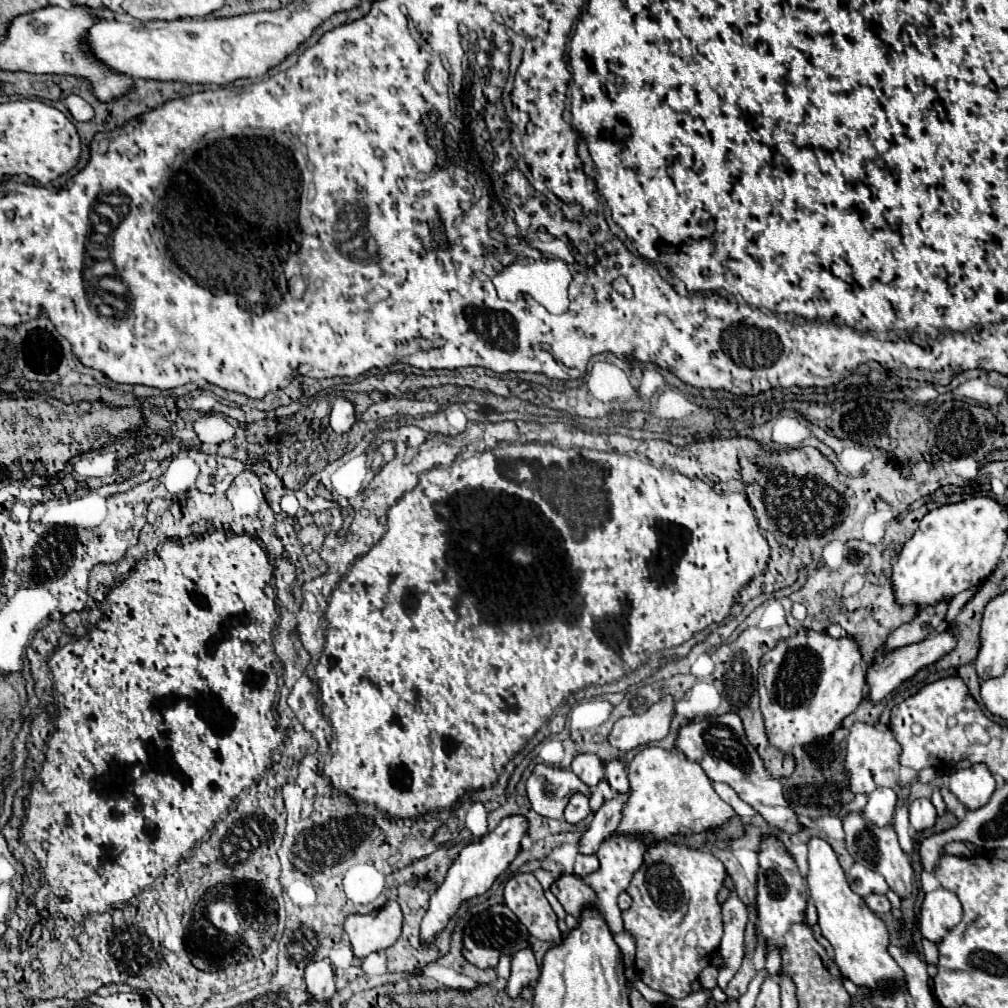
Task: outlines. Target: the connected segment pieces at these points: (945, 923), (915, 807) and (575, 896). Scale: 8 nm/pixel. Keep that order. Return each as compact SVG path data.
M940 886L938 890L926 894L920 912L920 930L924 938L938 944L940 938L944 938L948 930L956 926L960 920L962 906L954 892Z
M916 798L910 802L910 824L916 830L932 828L936 822L936 806L932 804L932 798Z
M564 872L554 884L552 894L558 898L558 902L564 906L566 914L572 914L578 918L582 908L596 906L596 892L576 874Z

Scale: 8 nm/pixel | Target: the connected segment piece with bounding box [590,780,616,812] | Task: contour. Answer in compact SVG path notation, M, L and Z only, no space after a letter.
M600 780L600 784L592 788L592 796L590 796L590 808L592 808L592 812L596 812L606 800L610 800L614 796L616 796L616 792L610 788L608 780Z

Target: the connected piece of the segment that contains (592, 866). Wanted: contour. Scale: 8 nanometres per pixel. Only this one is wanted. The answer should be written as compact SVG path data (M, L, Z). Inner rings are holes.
M576 854L576 862L574 862L574 872L580 876L588 876L592 872L596 872L598 866L598 858L594 854Z

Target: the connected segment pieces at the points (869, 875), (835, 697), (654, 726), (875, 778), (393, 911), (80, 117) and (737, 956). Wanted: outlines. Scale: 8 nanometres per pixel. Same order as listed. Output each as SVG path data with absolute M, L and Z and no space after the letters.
M854 864L850 868L850 872L846 872L846 876L848 876L850 888L862 898L866 898L872 892L876 892L876 894L886 894L888 892L886 880L880 874L876 874L874 870L866 868L866 866Z
M800 628L794 636L782 638L770 652L766 652L762 678L764 694L760 694L760 710L764 714L770 744L784 752L792 752L794 744L804 746L832 734L840 726L840 722L858 708L866 688L866 670L862 666L860 642L854 636L832 638L826 632L818 632L812 628Z
M664 694L660 702L652 704L642 716L620 718L612 728L610 744L618 750L630 750L652 740L662 740L670 732L674 708L676 698L672 694Z
M856 722L850 728L850 738L848 738L848 752L846 752L846 770L850 774L850 790L852 792L872 792L880 786L896 788L898 782L898 754L900 754L900 744L894 736L894 732L882 724L866 724L866 722Z
M386 900L382 908L370 914L350 914L344 922L344 930L358 958L388 948L396 942L402 930L400 904L396 900Z
M74 94L68 96L66 98L66 108L74 116L74 120L78 120L78 122L88 122L88 120L94 118L92 106L84 98L80 98L80 96L74 96Z
M732 890L728 900L722 904L722 920L724 920L724 936L719 951L723 966L718 974L718 986L724 990L730 978L736 974L744 958L744 932L748 922L748 912L738 894Z

